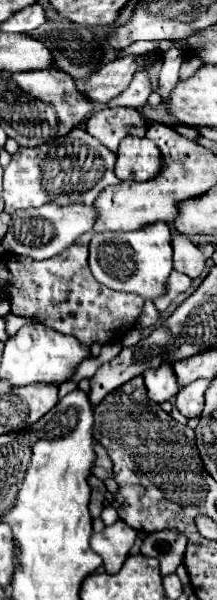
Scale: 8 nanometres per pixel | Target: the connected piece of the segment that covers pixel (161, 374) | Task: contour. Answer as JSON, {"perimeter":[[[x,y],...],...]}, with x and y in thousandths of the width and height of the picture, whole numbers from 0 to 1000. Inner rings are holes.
{"perimeter":[[[747,607],[719,617],[682,617],[654,623],[673,633],[673,647],[682,647],[682,663],[710,670],[765,670],[793,660],[811,660],[829,653],[829,640],[811,633],[811,623],[793,617],[783,607]]]}

